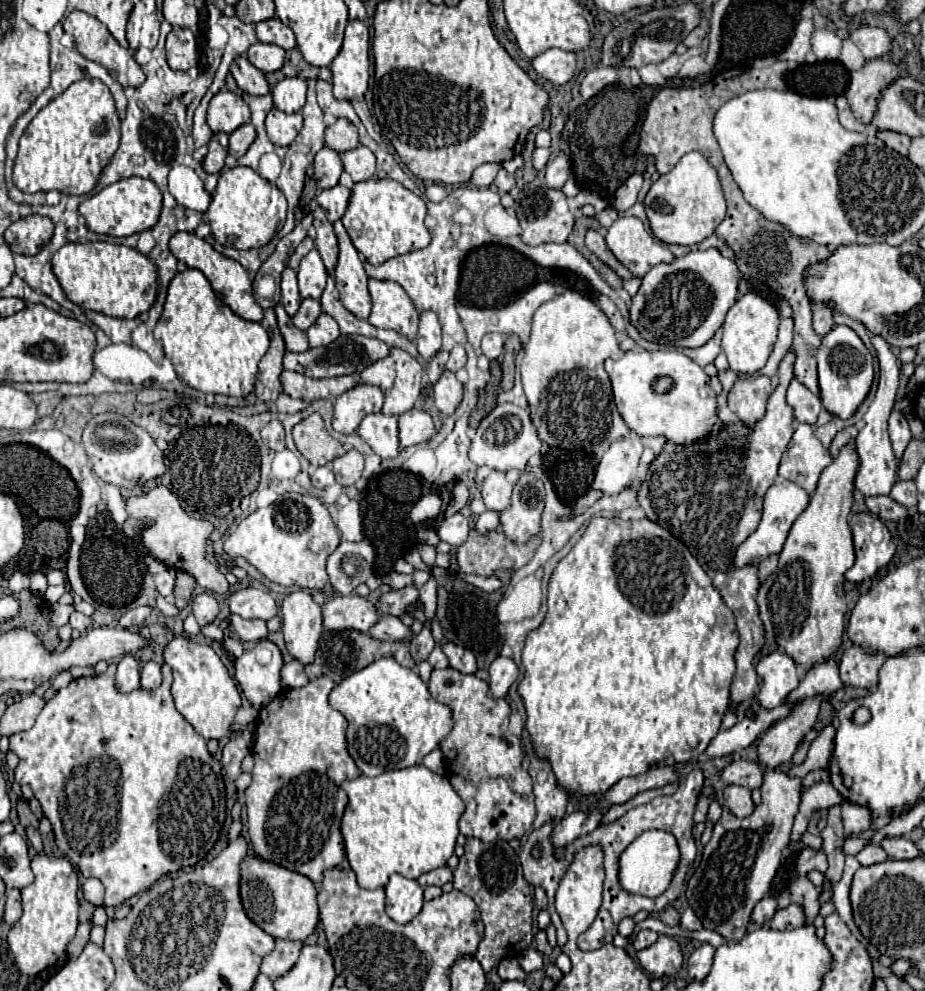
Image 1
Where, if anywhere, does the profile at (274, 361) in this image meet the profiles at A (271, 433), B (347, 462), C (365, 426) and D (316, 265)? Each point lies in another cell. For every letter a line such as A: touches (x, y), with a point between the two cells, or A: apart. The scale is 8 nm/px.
A: apart
B: apart
C: apart
D: apart

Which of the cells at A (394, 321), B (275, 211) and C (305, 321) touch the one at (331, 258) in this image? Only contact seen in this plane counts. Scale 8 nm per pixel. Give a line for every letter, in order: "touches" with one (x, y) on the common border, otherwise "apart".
A: apart
B: apart
C: apart

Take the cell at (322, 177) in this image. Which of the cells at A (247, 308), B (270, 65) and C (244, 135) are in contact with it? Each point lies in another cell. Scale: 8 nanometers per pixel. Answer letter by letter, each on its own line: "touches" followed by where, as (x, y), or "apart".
A: apart
B: apart
C: apart

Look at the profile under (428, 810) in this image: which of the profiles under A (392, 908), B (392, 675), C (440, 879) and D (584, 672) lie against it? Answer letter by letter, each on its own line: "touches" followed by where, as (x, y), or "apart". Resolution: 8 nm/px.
A: touches (401, 875)
B: touches (389, 770)
C: touches (430, 871)
D: apart

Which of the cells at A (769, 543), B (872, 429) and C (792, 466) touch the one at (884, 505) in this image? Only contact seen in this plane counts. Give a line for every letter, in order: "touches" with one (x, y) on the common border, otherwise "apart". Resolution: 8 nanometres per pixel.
A: apart
B: touches (876, 495)
C: apart

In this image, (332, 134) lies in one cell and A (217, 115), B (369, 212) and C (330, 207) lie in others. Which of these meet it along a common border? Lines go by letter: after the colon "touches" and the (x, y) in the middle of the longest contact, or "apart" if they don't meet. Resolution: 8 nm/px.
A: apart
B: apart
C: apart

